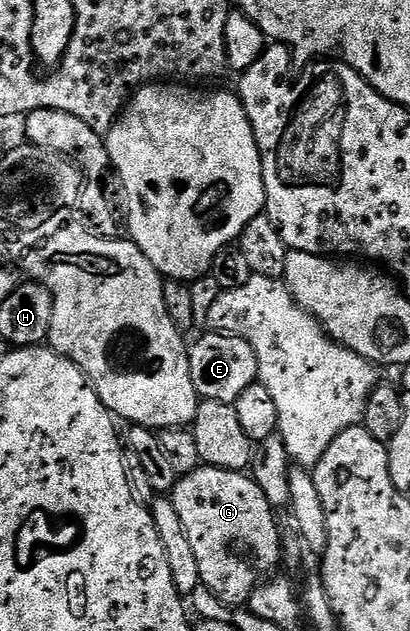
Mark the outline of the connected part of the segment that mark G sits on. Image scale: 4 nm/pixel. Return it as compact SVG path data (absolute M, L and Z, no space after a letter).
M199 465L187 472L175 482L172 498L176 505L176 513L184 524L184 533L188 533L188 542L196 553L196 561L200 564L201 586L207 587L222 603L227 603L230 609L238 609L249 604L250 594L254 586L260 582L258 567L262 573L275 570L278 559L283 558L282 536L280 526L274 520L275 508L270 506L268 497L256 485L249 474L240 471L229 471L224 467Z

